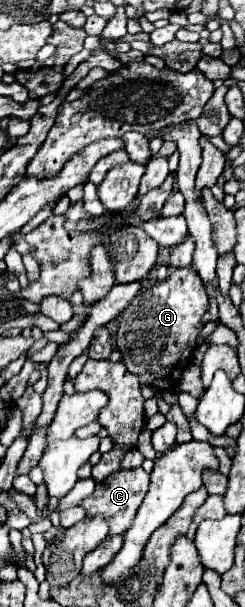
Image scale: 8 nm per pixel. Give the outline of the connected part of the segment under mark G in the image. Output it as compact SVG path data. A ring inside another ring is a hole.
M178 268L164 282L144 288L120 314L116 332L116 348L122 352L126 370L136 374L142 386L152 386L160 392L174 390L180 380L180 374L174 374L174 370L188 362L196 350L196 340L204 326L202 316L208 308L210 298L200 276L192 268Z

